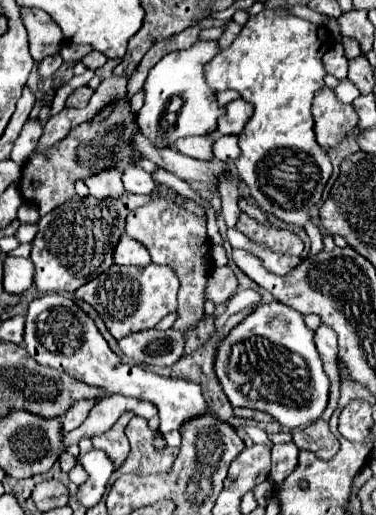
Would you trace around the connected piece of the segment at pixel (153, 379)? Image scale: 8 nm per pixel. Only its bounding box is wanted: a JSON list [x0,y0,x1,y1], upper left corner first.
[23,294,209,434]

